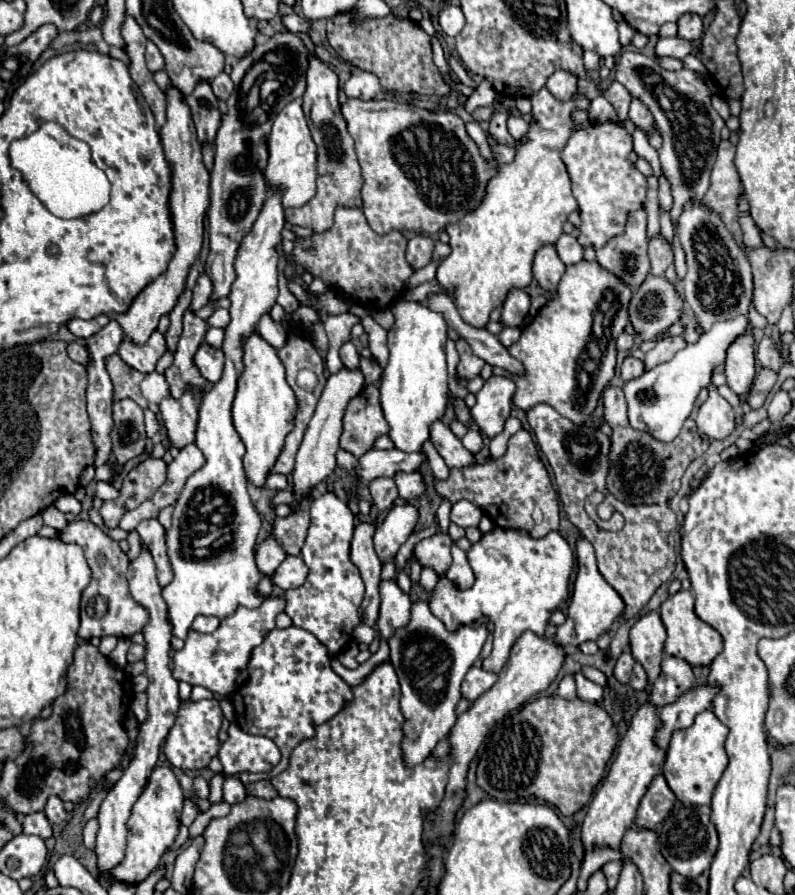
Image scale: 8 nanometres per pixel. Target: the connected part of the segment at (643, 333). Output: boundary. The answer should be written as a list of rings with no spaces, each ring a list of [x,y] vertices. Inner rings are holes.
[[[650,274],[650,278],[646,278],[644,284],[640,284],[638,290],[634,290],[634,294],[632,294],[630,322],[632,322],[634,330],[638,332],[638,336],[642,338],[642,342],[646,342],[646,340],[652,340],[656,334],[670,330],[672,324],[680,322],[682,310],[684,310],[684,300],[678,294],[674,282],[666,280],[664,276],[652,276]]]

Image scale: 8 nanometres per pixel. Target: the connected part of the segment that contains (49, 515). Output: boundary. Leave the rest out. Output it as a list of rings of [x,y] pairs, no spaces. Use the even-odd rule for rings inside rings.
[[[50,506],[50,508],[46,508],[44,512],[42,512],[42,518],[44,518],[44,524],[46,526],[52,526],[54,530],[62,530],[68,522],[66,522],[66,516],[60,512],[60,510],[56,510],[54,506]]]

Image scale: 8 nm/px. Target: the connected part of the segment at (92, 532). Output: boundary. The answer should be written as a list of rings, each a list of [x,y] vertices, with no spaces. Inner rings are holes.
[[[74,520],[58,536],[66,544],[78,544],[84,550],[86,562],[88,562],[88,566],[92,570],[92,582],[84,590],[84,604],[82,604],[82,614],[80,614],[78,636],[84,638],[84,640],[90,640],[94,636],[98,636],[98,638],[104,638],[104,636],[130,638],[132,634],[142,632],[142,628],[148,622],[148,612],[140,604],[136,604],[136,600],[132,600],[132,596],[128,592],[128,582],[126,582],[128,558],[120,550],[118,542],[112,540],[108,534],[104,534],[104,530],[100,526],[96,526],[96,524],[92,524],[90,520]],[[92,596],[104,596],[106,598],[106,602],[108,602],[106,616],[102,616],[102,618],[90,618],[86,614],[86,602]]]

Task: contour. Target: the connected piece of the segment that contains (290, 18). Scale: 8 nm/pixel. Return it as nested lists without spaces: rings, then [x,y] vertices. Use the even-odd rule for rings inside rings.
[[[294,12],[288,14],[288,16],[284,16],[282,22],[284,22],[284,26],[286,26],[290,32],[294,32],[294,34],[308,34],[308,32],[310,32],[310,22],[304,20],[302,16],[294,14]]]

